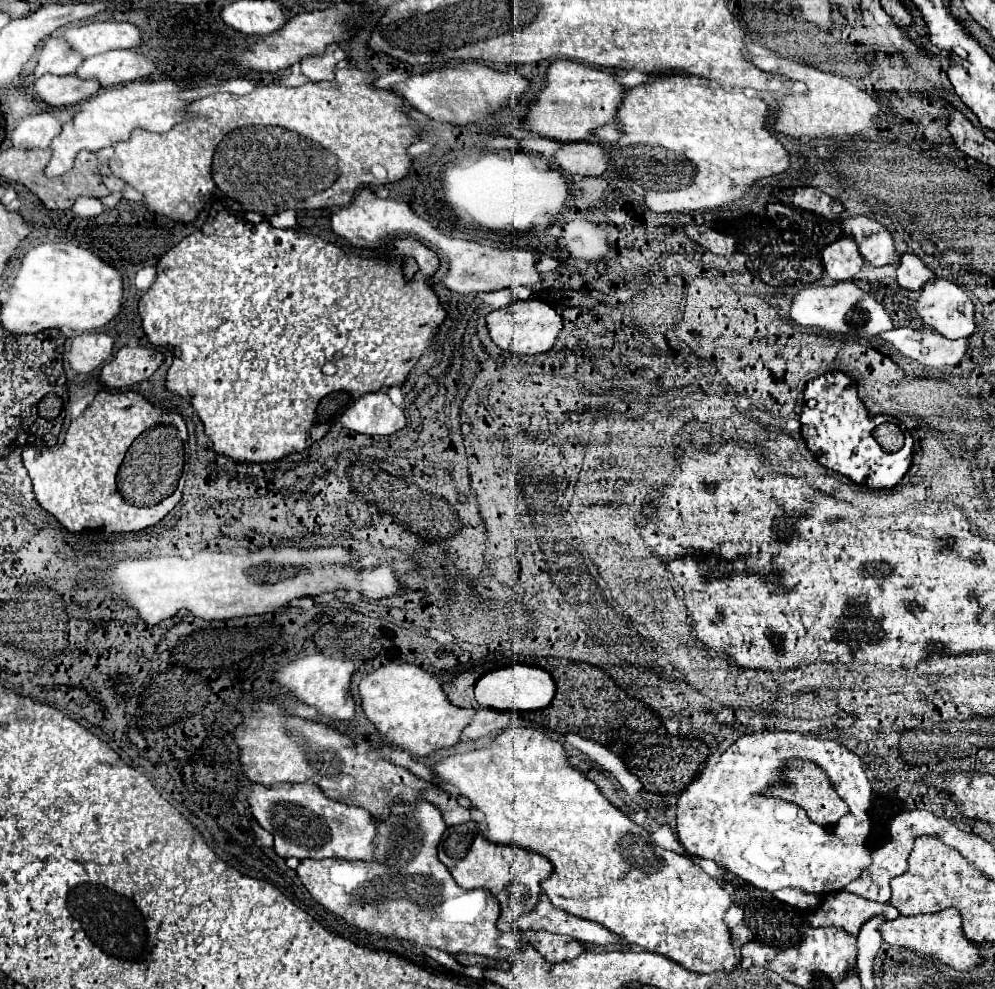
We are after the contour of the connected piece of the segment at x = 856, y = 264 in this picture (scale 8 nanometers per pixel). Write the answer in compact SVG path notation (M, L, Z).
M851 237L837 239L835 243L827 245L821 255L823 255L825 273L833 281L851 279L863 267L863 259L861 259L861 255L857 251L855 241L851 241Z

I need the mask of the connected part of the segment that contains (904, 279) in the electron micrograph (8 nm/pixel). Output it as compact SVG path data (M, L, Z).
M901 255L899 265L895 269L895 281L899 287L909 291L919 291L929 279L933 279L933 273L923 265L923 261L917 255Z

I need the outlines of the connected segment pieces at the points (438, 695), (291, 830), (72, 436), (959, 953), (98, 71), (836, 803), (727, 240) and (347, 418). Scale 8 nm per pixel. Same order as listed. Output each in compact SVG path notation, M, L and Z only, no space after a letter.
M389 663L369 673L359 683L359 695L367 719L377 727L383 739L417 757L425 757L431 751L455 745L461 731L475 715L473 709L455 707L433 675L409 663Z
M287 783L287 785L253 785L249 805L257 823L273 833L275 851L281 857L303 859L345 859L345 861L375 861L375 835L377 827L361 807L327 799L313 783Z
M99 391L85 413L71 421L61 447L53 451L23 451L23 463L33 481L37 503L71 533L83 533L85 529L131 533L159 523L181 499L181 487L169 495L155 487L151 497L147 497L147 505L131 505L121 497L115 485L117 469L129 445L145 429L157 425L159 415L161 411L147 403L139 393Z
M945 909L939 913L925 913L925 915L911 915L911 917L901 915L895 921L885 921L879 927L879 931L887 943L895 947L915 949L921 955L933 955L957 971L971 971L979 963L977 949L961 931L961 917L957 909Z
M133 49L107 51L85 59L73 75L79 79L95 79L101 87L131 83L149 77L155 71L155 61L151 57L139 55Z
M795 761L795 771L787 773L783 789L767 793L797 803L807 811L811 821L829 825L847 813L847 805L837 797L827 775L809 761Z
M685 225L685 233L689 239L699 243L701 247L709 249L717 255L731 255L735 253L735 237L719 233L715 229L709 229L707 225Z
M377 391L359 397L341 417L341 423L355 433L391 435L405 427L403 411L393 405L387 393Z

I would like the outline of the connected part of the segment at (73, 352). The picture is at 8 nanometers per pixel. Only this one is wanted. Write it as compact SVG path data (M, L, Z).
M81 333L69 349L69 365L77 373L91 373L111 359L113 339L107 333Z

